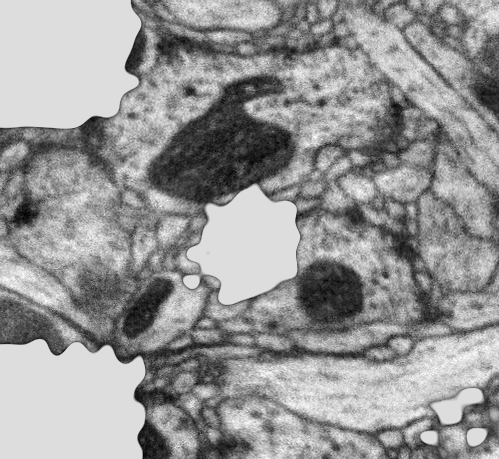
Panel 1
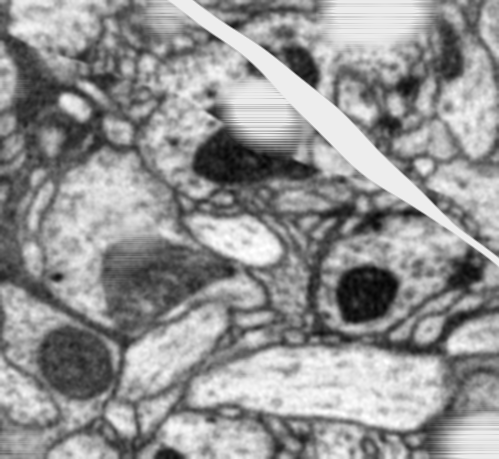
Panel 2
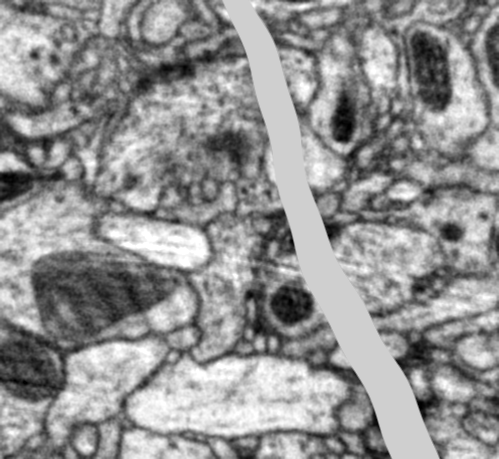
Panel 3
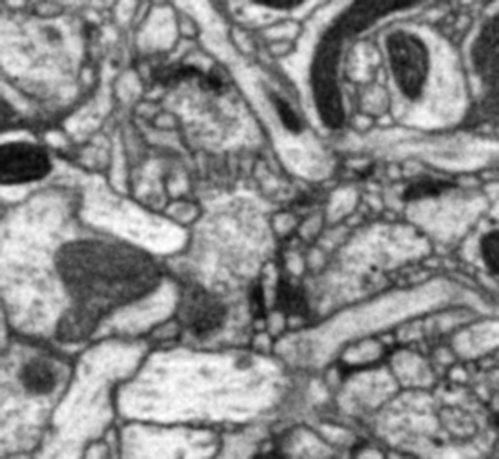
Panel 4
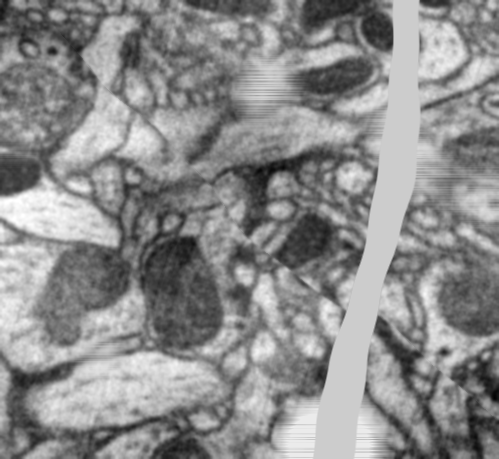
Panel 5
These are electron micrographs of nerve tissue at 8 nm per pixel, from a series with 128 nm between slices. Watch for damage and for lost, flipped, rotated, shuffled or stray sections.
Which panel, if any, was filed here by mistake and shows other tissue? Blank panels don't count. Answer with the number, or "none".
none

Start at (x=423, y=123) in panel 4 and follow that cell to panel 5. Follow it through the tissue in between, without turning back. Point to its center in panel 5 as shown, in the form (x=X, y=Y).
(x=428, y=50)

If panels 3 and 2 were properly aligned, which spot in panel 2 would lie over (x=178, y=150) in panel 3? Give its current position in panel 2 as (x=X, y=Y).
(x=234, y=146)

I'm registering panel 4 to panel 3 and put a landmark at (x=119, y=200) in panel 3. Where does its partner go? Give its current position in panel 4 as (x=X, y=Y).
(x=128, y=190)

